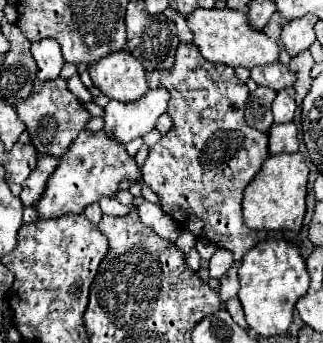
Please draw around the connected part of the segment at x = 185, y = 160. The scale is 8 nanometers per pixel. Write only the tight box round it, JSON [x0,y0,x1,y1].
[142,43,270,263]

